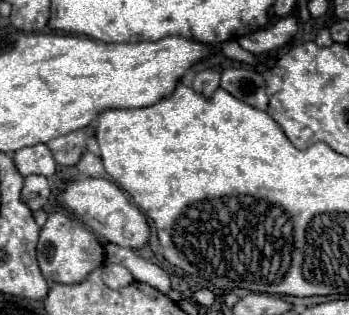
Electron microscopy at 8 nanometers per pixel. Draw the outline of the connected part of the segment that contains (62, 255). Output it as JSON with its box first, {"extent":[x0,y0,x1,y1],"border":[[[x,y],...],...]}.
{"extent":[38,211,104,283],"border":[[[56,211],[48,215],[38,241],[38,265],[48,283],[80,283],[88,273],[104,263],[104,247],[100,239],[80,221]]]}

